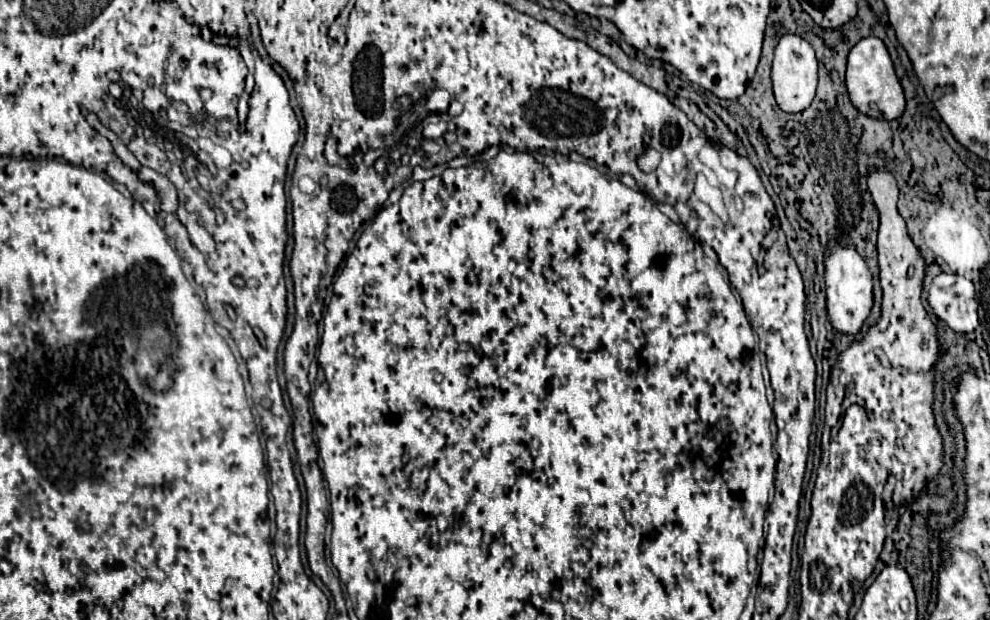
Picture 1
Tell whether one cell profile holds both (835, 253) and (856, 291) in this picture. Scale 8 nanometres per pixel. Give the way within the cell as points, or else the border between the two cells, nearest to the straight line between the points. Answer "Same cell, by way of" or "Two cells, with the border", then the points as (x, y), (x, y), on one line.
Same cell, by way of (850, 273)

